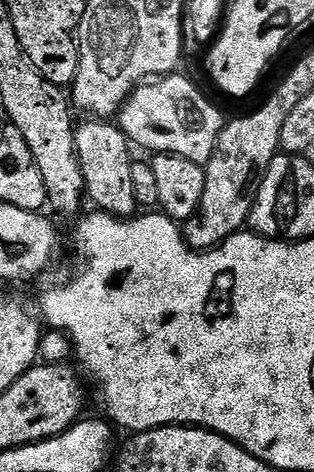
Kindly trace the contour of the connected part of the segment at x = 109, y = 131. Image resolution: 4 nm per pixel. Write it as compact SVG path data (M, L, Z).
M96 117L90 118L89 123L78 122L75 127L75 149L77 150L77 156L79 157L79 165L83 169L83 181L85 182L85 194L87 196L88 202L93 202L92 205L96 210L106 211L108 215L114 215L116 219L132 219L138 214L139 208L137 205L137 198L135 197L135 185L131 181L131 169L133 168L135 162L135 156L132 155L129 150L131 150L131 144L129 138L126 137L121 131L120 126L113 121L102 121Z

